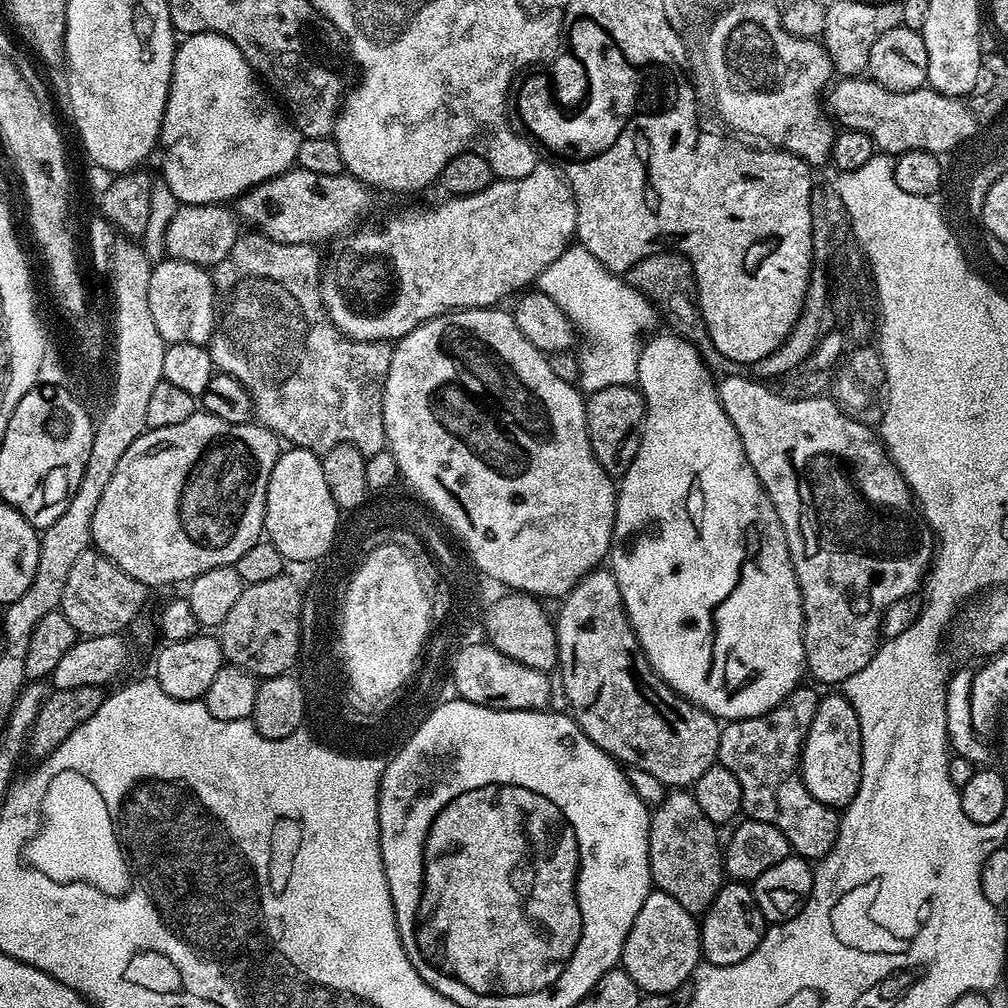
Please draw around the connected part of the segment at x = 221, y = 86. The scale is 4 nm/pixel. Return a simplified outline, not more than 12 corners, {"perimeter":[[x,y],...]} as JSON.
{"perimeter":[[179,41],[160,127],[180,204],[289,171],[301,139],[242,50]]}

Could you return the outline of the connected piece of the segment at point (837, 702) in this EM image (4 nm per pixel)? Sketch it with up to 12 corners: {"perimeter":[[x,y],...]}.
{"perimeter":[[842,694],[821,695],[799,752],[808,793],[848,805],[862,730]]}

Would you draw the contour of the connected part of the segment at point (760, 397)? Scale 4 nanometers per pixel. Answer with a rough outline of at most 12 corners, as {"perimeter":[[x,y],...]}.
{"perimeter":[[747,374],[720,401],[843,685],[934,537],[877,433]]}

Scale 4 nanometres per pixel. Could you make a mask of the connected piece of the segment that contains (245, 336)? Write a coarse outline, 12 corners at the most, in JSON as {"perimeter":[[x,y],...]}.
{"perimeter":[[286,284],[218,297],[213,365],[317,454],[385,451],[393,345],[310,334]]}

